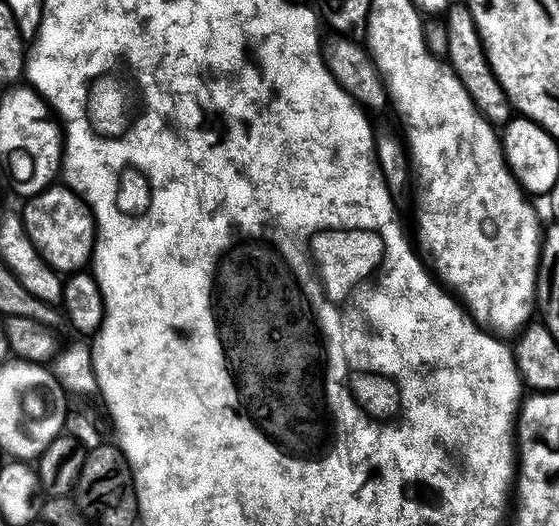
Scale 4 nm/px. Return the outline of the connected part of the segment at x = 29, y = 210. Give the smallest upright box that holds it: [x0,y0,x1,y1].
[21,187,95,275]

